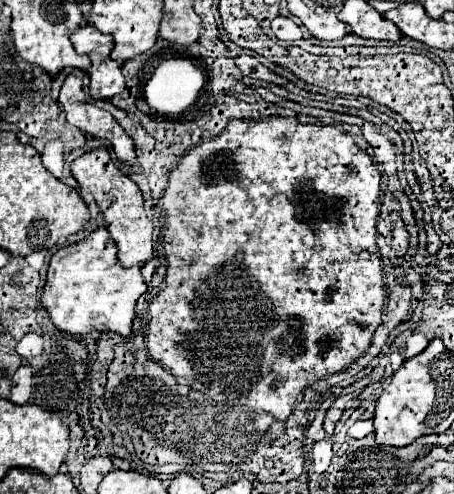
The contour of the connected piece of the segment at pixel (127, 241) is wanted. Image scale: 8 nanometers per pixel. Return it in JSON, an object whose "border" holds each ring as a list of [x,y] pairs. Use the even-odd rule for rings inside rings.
{"border":[[[99,146],[71,164],[71,174],[79,182],[81,190],[89,190],[93,194],[95,204],[99,206],[103,218],[105,218],[105,228],[109,230],[111,238],[117,244],[117,258],[123,266],[135,266],[135,264],[145,264],[153,258],[153,224],[149,222],[145,210],[143,210],[143,194],[137,188],[133,180],[123,176],[123,172],[113,164],[109,150],[105,146]]]}

